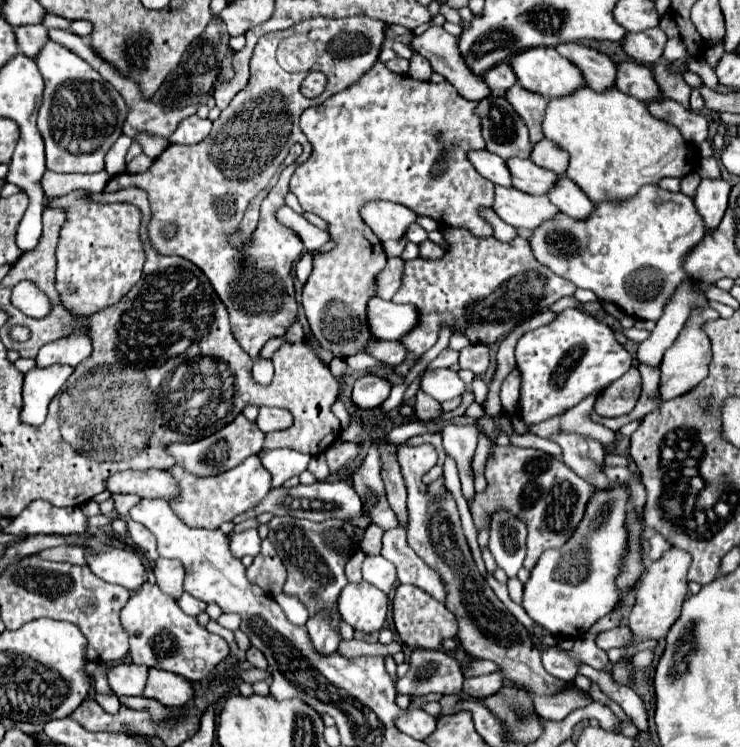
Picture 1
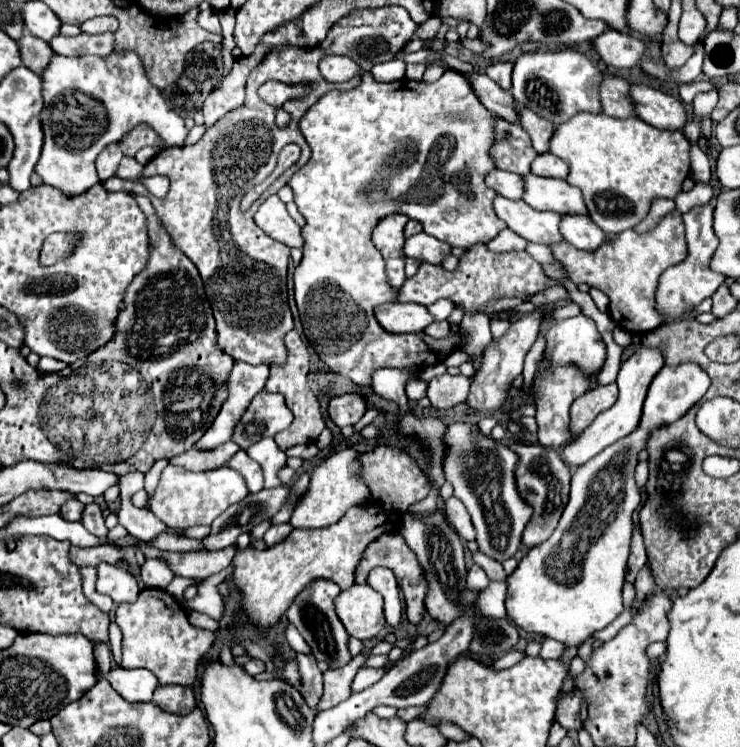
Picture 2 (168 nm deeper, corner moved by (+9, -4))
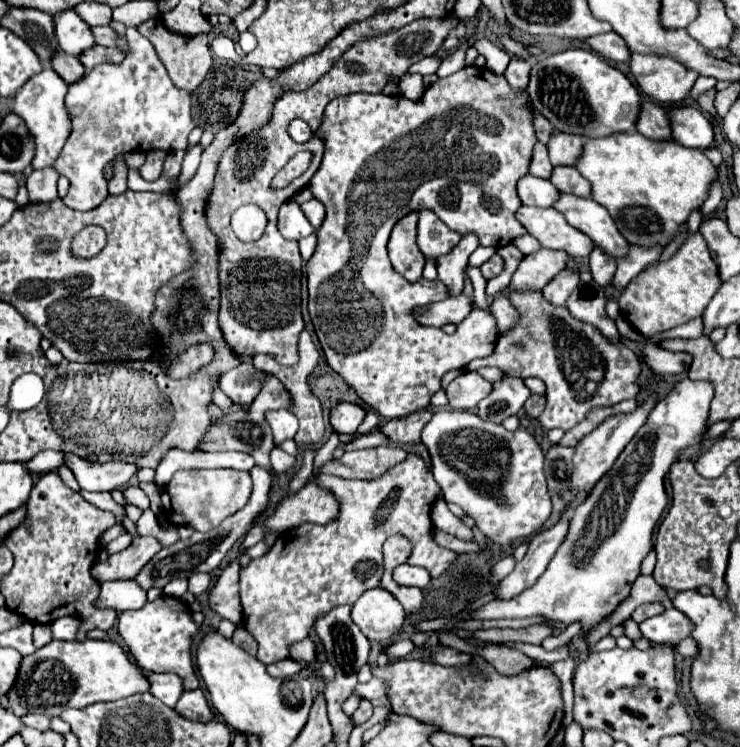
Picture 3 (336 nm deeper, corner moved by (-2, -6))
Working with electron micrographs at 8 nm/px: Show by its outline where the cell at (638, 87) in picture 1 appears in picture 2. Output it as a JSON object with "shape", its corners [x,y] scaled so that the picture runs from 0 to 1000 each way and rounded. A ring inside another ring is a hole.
{"shape":[[[853,112],[855,142],[861,142],[861,155],[874,166],[893,174],[920,174],[928,163],[926,139],[915,131],[896,126],[872,112]]]}

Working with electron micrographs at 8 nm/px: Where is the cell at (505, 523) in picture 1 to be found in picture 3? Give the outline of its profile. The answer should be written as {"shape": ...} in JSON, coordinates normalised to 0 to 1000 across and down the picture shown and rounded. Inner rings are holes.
{"shape":[[[600,546],[600,549],[589,549],[584,562],[573,570],[570,576],[570,594],[576,597],[578,608],[581,608],[581,616],[584,616],[584,635],[586,635],[586,643],[595,648],[597,659],[600,659],[600,669],[608,675],[619,675],[635,693],[641,693],[643,704],[670,728],[678,728],[678,731],[697,731],[703,728],[705,723],[716,720],[746,688],[746,672],[743,672],[743,661],[741,661],[741,651],[738,651],[738,637],[735,637],[735,605],[730,600],[730,594],[724,592],[722,581],[714,578],[711,573],[700,573],[695,578],[684,576],[681,570],[676,568],[665,568],[665,565],[654,565],[649,562],[641,552],[632,552],[632,549],[608,549],[608,546]]]}

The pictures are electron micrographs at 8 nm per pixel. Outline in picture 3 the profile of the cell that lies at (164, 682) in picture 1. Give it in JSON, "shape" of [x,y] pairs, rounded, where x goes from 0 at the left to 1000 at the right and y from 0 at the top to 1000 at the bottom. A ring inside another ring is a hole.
{"shape":[[[270,921],[259,926],[249,926],[238,942],[238,953],[254,964],[268,964],[268,967],[289,964],[289,953],[284,950],[278,932]]]}

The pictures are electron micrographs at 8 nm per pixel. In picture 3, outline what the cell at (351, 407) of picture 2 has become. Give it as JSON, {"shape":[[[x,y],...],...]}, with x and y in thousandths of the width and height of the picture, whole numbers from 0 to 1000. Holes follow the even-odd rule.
{"shape":[[[454,541],[446,549],[446,568],[457,581],[481,581],[484,568],[492,562],[492,549],[481,541]]]}

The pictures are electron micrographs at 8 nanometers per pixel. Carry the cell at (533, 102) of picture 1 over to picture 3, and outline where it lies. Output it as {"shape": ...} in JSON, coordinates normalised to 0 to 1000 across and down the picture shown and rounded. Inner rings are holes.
{"shape":[[[751,174],[741,190],[741,203],[743,203],[746,220],[749,222],[778,222],[786,195],[789,195],[789,182],[762,179],[762,177]]]}

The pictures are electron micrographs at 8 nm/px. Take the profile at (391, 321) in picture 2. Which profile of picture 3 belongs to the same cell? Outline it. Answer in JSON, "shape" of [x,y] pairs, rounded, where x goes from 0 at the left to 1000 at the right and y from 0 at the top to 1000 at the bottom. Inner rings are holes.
{"shape":[[[630,394],[608,396],[597,404],[578,407],[562,415],[562,428],[576,436],[600,436],[600,434],[622,434],[641,412],[641,404]]]}

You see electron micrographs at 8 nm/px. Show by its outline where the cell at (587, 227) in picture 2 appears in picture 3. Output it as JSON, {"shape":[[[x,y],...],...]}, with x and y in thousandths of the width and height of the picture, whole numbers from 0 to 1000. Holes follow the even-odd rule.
{"shape":[[[808,329],[803,332],[803,337],[797,340],[797,364],[800,364],[800,372],[814,383],[814,386],[822,386],[827,372],[830,372],[830,364],[832,364],[832,348],[819,343]]]}

